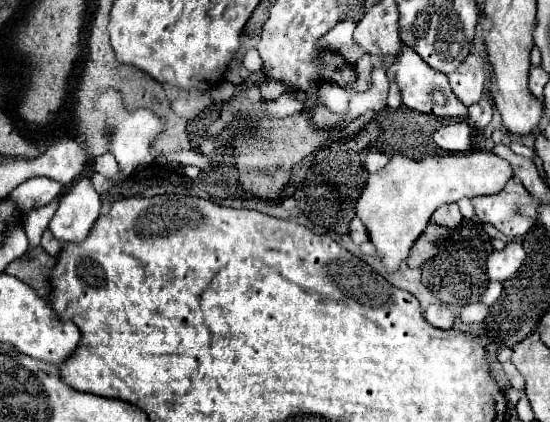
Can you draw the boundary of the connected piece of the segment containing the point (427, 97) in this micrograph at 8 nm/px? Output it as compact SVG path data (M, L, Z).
M404 47L400 49L396 63L392 63L388 67L388 79L394 81L400 91L402 91L402 101L406 107L420 111L420 113L428 113L434 115L438 119L464 119L468 115L466 105L458 103L458 97L454 95L454 91L450 91L450 83L448 77L440 71L430 69L424 59L418 59L418 55L414 53L412 47Z

